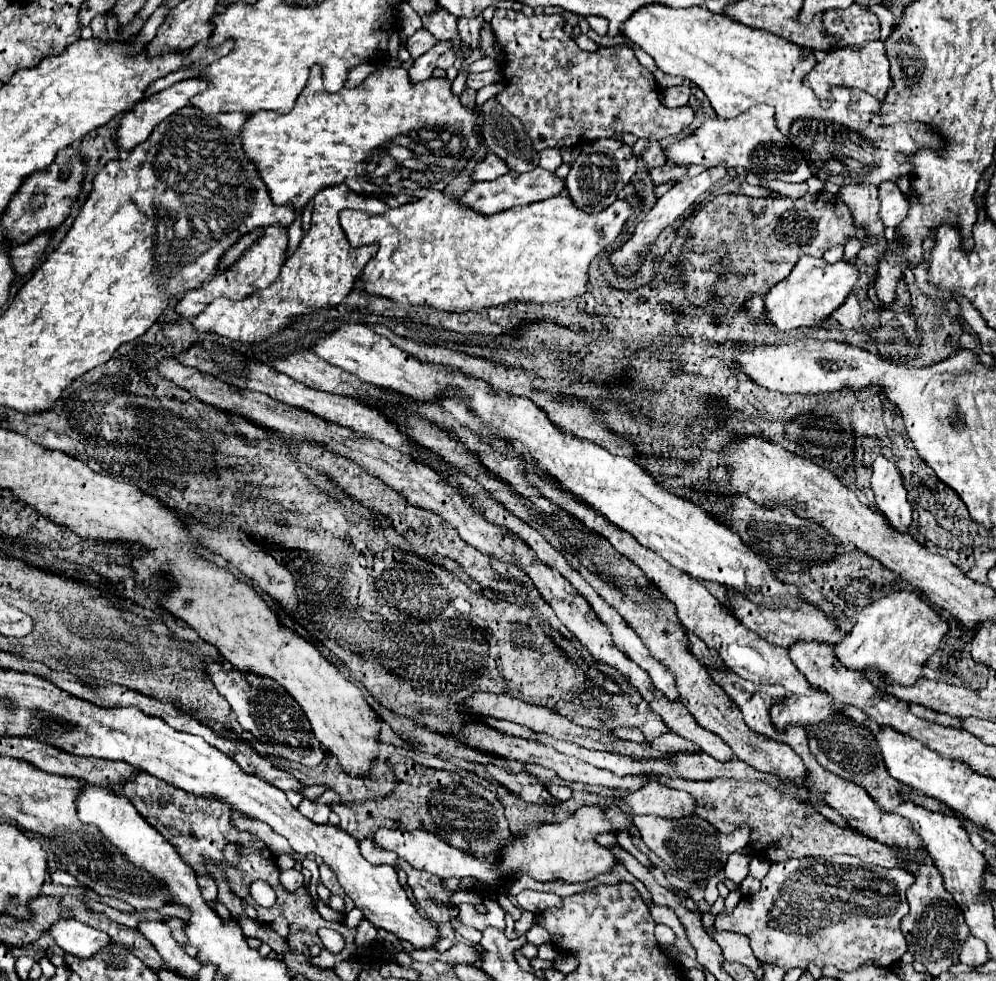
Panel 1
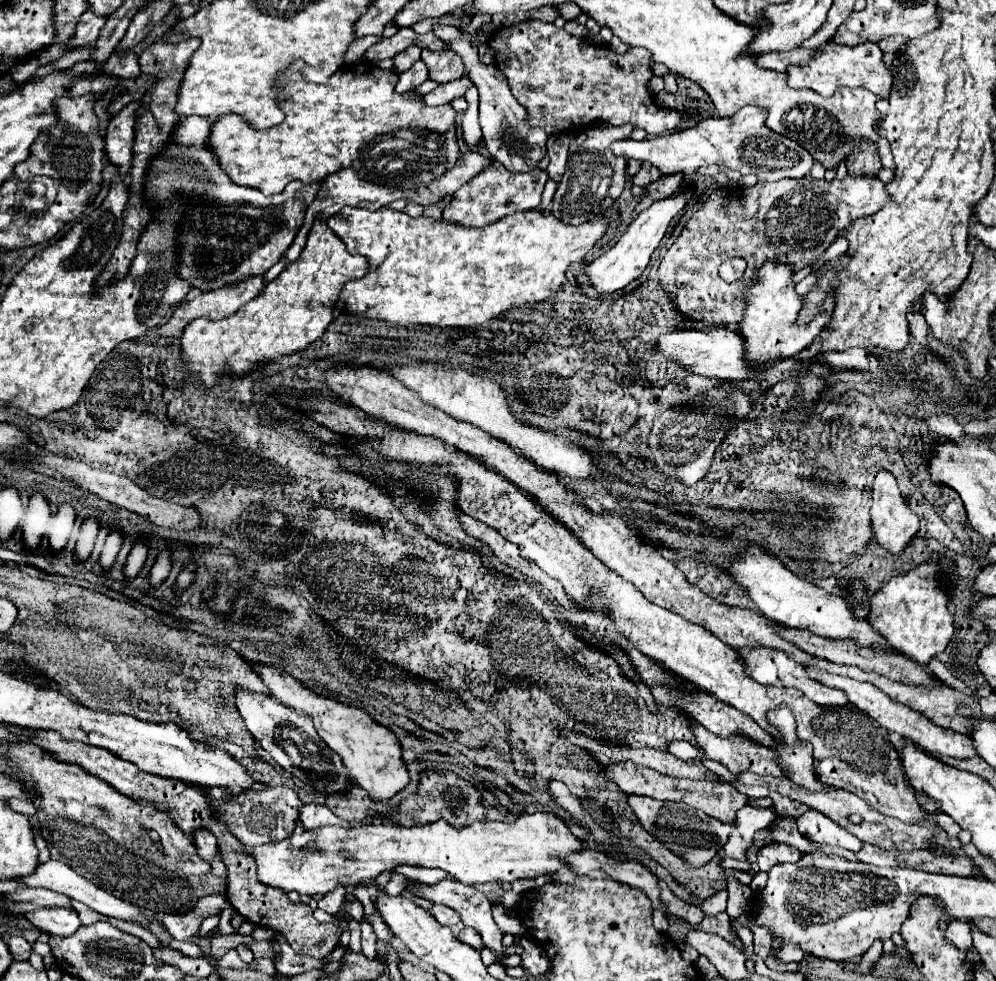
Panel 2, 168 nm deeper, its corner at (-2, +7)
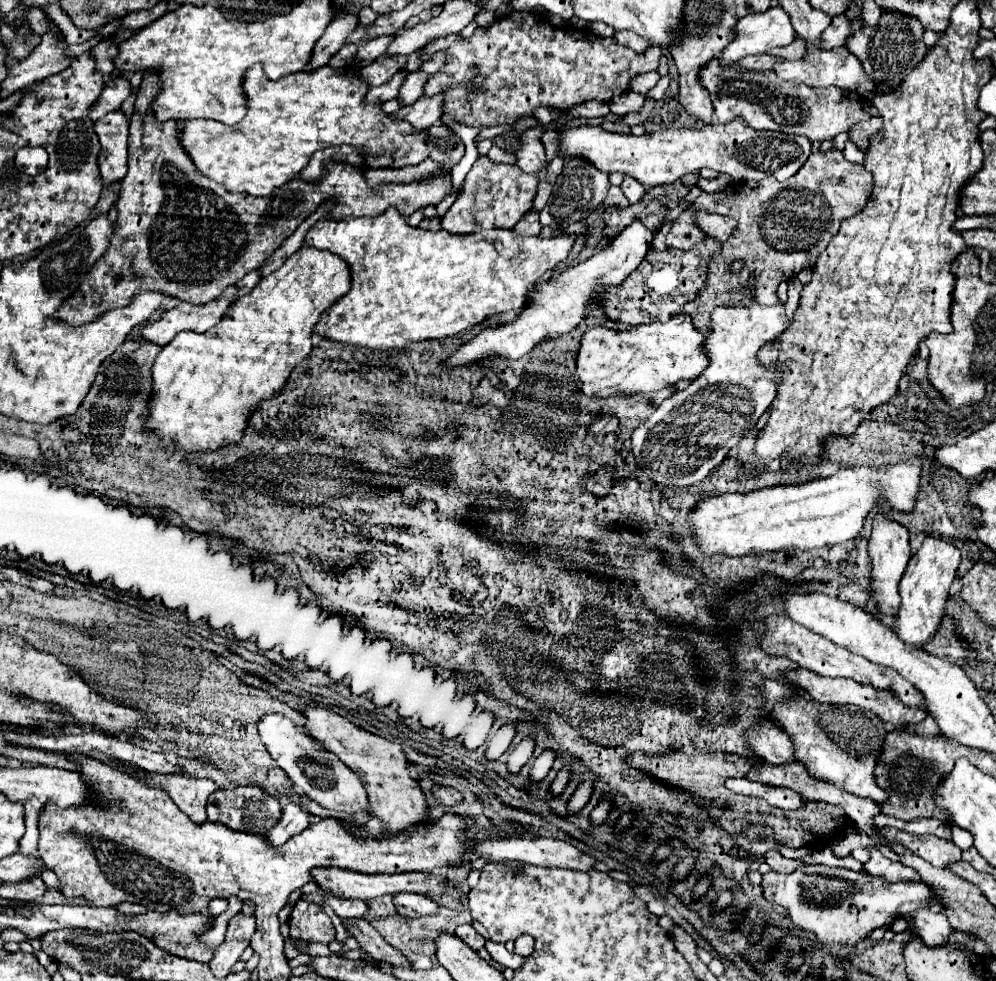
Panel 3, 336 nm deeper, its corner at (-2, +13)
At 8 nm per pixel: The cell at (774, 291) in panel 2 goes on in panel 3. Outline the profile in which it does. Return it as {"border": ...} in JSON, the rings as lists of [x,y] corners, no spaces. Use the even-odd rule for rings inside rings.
{"border":[[[752,302],[750,306],[718,306],[712,310],[710,334],[704,342],[710,366],[698,378],[678,382],[678,392],[666,398],[630,438],[634,458],[654,484],[682,488],[702,482],[738,446],[744,430],[756,426],[776,398],[776,378],[780,376],[774,366],[760,366],[756,354],[764,344],[778,340],[784,330],[784,304],[762,306]]]}

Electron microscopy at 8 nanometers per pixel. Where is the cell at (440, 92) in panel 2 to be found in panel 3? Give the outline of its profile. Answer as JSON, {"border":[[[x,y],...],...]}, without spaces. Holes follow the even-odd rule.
{"border":[[[442,96],[420,98],[416,104],[404,106],[404,108],[400,108],[400,112],[394,112],[394,118],[404,120],[404,122],[416,126],[418,130],[422,130],[440,120],[440,114],[442,114],[440,106],[442,106]]]}

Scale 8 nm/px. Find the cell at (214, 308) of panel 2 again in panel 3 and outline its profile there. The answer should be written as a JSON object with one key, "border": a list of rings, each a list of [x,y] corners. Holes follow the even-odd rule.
{"border":[[[226,288],[218,298],[214,298],[208,304],[186,304],[180,302],[176,308],[164,312],[164,316],[152,324],[146,324],[140,330],[140,336],[146,342],[166,346],[174,340],[174,336],[182,330],[194,330],[194,332],[206,332],[214,324],[222,320],[222,314],[228,310],[228,306],[234,302],[238,288]]]}

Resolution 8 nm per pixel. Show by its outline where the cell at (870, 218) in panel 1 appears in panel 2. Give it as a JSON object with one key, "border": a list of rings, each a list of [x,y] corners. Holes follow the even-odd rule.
{"border":[[[856,140],[856,146],[860,146],[856,152],[852,152],[846,160],[848,174],[852,178],[876,178],[880,170],[880,158],[876,154],[876,146],[870,140]]]}

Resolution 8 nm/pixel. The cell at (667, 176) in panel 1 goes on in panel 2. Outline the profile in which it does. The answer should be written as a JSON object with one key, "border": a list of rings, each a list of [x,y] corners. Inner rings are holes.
{"border":[[[668,174],[668,178],[658,178],[652,184],[648,184],[648,196],[666,198],[680,188],[682,180],[684,180],[684,174]]]}

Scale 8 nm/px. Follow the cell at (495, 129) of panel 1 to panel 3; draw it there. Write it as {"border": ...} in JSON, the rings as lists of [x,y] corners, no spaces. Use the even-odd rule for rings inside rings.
{"border":[[[540,126],[522,132],[520,148],[514,152],[518,158],[518,168],[522,168],[522,172],[540,172],[540,170],[548,168],[540,136],[542,136]]]}

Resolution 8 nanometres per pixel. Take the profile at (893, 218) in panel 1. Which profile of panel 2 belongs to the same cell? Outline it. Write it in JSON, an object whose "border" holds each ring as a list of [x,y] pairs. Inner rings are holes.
{"border":[[[812,176],[782,178],[776,182],[758,182],[752,188],[722,188],[716,196],[720,196],[716,202],[711,202],[710,196],[692,214],[678,240],[662,258],[658,278],[680,312],[688,314],[690,320],[692,306],[696,306],[696,320],[718,326],[730,324],[732,328],[740,324],[740,314],[744,312],[740,290],[752,286],[754,270],[760,270],[770,260],[788,262],[794,270],[814,264],[840,230],[846,230],[856,218],[876,214],[892,200],[882,180],[850,176],[832,182],[814,180]],[[726,258],[746,260],[748,266],[742,278],[734,282],[720,278],[718,268]]]}

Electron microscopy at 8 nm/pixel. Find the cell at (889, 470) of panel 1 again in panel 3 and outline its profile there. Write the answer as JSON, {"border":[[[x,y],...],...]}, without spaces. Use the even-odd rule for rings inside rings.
{"border":[[[876,516],[874,528],[872,528],[872,536],[868,540],[868,556],[870,556],[870,564],[872,564],[872,572],[870,572],[870,590],[872,590],[872,600],[876,602],[876,610],[878,614],[886,614],[886,616],[896,616],[898,612],[898,604],[900,604],[900,596],[898,596],[898,582],[908,566],[908,560],[912,556],[910,550],[910,538],[908,538],[908,530],[896,522],[890,522],[882,516]]]}

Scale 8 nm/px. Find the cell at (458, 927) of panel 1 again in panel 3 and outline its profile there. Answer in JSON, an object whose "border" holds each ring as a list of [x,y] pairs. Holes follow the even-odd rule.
{"border":[[[462,924],[462,926],[458,926],[456,928],[456,932],[454,932],[464,944],[468,944],[472,950],[480,950],[480,948],[484,948],[484,938],[470,926],[470,924]]]}

